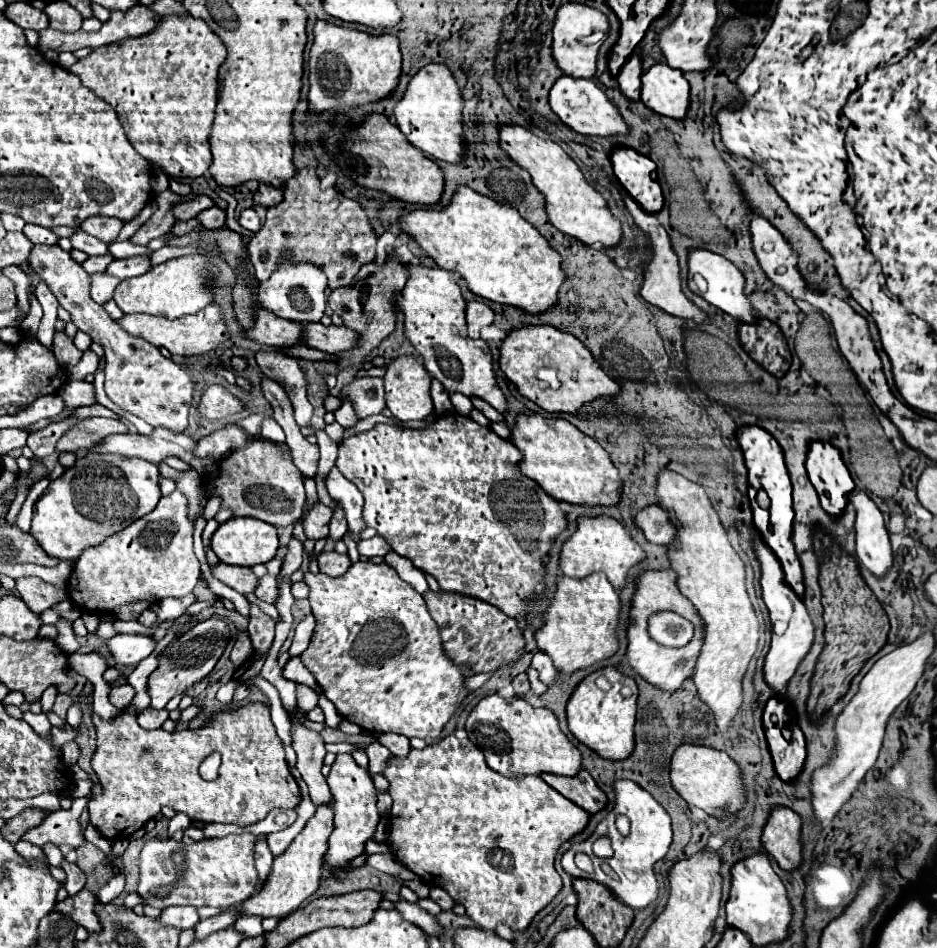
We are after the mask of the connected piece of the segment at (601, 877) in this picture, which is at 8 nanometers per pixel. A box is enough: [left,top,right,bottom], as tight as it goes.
[562,778,672,910]

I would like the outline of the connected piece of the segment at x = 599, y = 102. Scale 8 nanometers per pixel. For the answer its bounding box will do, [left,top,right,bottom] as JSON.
[548,76,628,136]

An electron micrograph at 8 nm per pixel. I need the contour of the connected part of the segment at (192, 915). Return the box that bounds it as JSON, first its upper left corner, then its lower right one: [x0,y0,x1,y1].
[156,906,198,930]

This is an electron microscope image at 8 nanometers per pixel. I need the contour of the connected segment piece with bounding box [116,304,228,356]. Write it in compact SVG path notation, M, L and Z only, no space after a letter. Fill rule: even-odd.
M210 304L206 310L200 310L194 316L182 316L176 320L168 320L168 318L160 318L160 316L150 316L150 314L126 314L124 318L116 320L118 326L122 326L128 334L136 336L136 338L144 338L146 342L154 344L154 346L162 346L172 354L180 354L180 356L190 356L190 354L204 354L214 350L218 344L222 344L228 338L226 328L214 328L216 322L220 322L220 310L218 306Z

